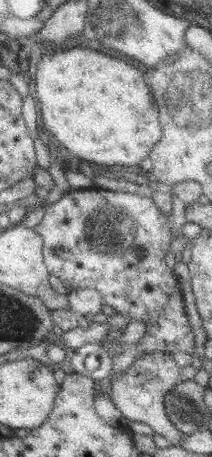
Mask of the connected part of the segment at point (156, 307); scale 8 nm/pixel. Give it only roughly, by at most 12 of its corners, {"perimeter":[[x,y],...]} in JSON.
{"perimeter":[[68,190],[33,230],[50,275],[146,325],[135,358],[191,356],[170,218]]}

